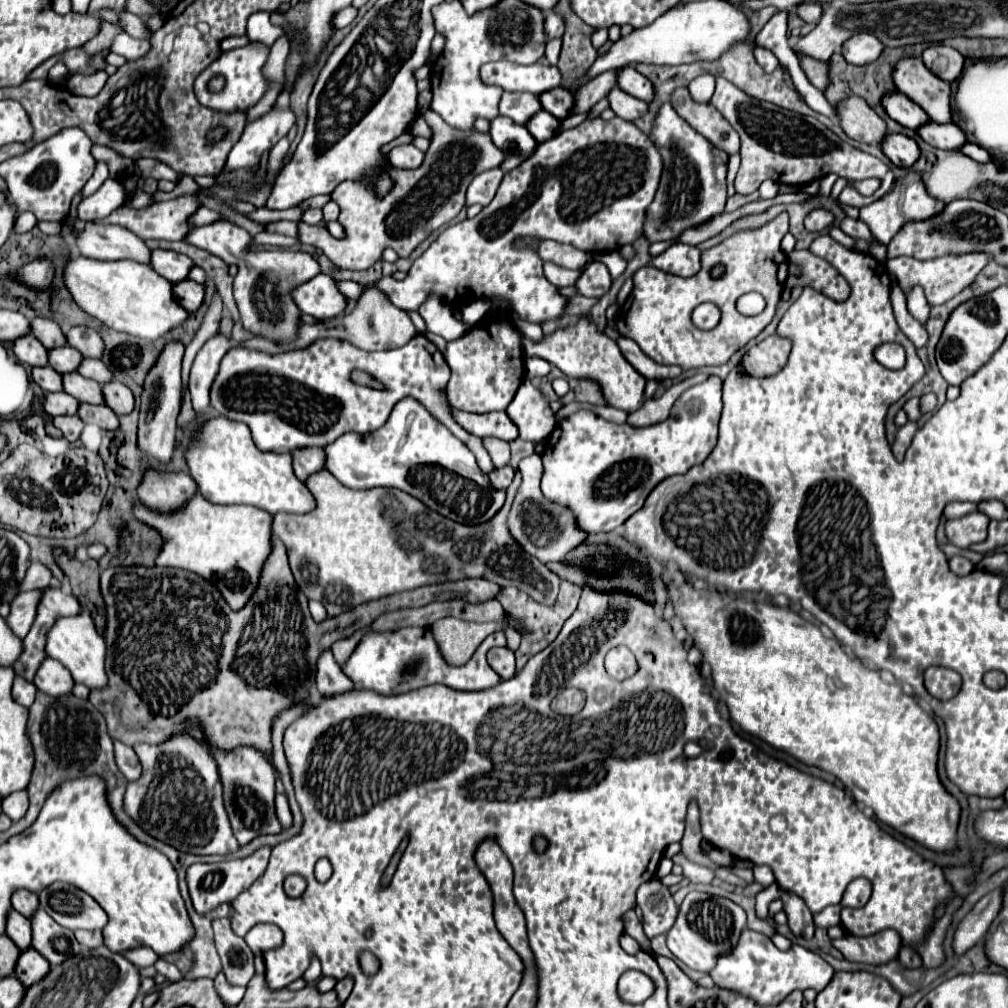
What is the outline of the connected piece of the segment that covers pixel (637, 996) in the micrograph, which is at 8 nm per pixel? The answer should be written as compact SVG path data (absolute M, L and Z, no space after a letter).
M627 970L618 981L617 991L623 1001L641 1004L653 994L653 982L637 970Z

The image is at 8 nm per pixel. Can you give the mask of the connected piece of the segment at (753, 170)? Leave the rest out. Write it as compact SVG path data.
M717 76L715 84L717 86L711 104L727 118L727 122L737 130L741 138L741 168L735 178L735 190L739 194L753 194L767 178L799 188L811 180L823 178L829 172L835 172L837 176L849 182L879 178L881 186L871 196L861 196L855 188L843 188L841 202L855 208L863 208L879 200L891 188L895 176L879 158L849 146L837 134L827 130L817 118L801 116L797 112L779 108L771 102L755 100L745 92L741 92L735 84L725 80L723 76Z

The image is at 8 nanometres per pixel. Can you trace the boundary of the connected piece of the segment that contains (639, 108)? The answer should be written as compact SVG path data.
M611 88L609 94L607 94L607 100L609 100L609 108L623 120L635 120L639 118L645 110L647 110L647 102L639 100L639 98L633 98L631 94L625 94L623 90L619 88Z

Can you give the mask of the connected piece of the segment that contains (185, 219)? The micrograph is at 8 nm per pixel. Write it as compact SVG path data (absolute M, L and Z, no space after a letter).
M181 194L177 198L171 198L167 202L157 202L157 204L151 204L147 208L141 208L141 210L135 210L135 208L129 208L129 206L121 206L119 210L115 210L109 218L105 218L101 222L125 226L133 234L137 234L141 240L151 240L151 238L169 240L169 242L171 240L185 240L185 236L193 228L193 224L189 224L189 218L197 212L199 206L201 206L201 202L199 202L197 194Z

